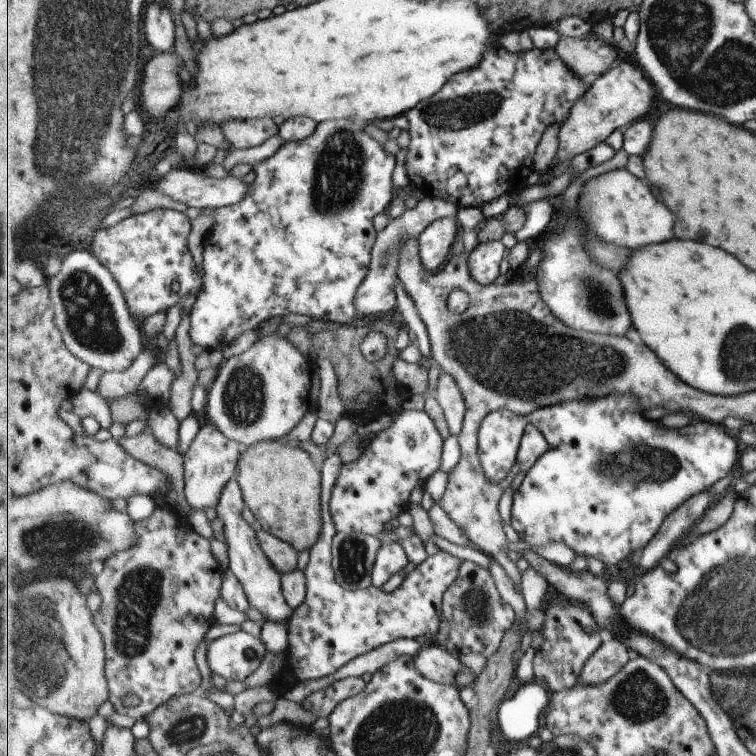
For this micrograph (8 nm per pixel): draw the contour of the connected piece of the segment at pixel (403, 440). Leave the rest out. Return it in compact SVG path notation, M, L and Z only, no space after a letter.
M401 409L399 414L393 417L389 428L378 433L376 438L364 445L364 451L355 462L342 464L340 473L337 475L339 480L333 486L329 500L329 510L337 532L349 535L364 533L380 537L389 529L391 520L397 520L401 512L409 511L411 492L417 486L424 487L441 468L443 442L443 436L426 411Z

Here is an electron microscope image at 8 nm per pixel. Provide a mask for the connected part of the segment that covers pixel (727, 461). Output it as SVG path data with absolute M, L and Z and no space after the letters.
M633 394L571 400L527 415L500 409L491 412L483 420L477 446L485 476L493 484L505 480L511 472L511 466L517 462L519 444L527 424L538 429L549 449L517 483L512 504L513 536L520 537L533 546L543 546L553 540L562 541L576 555L589 556L609 565L619 565L625 558L629 558L629 554L643 550L659 532L663 520L669 514L673 514L695 494L709 490L715 482L728 476L733 466L740 463L744 447L717 423L701 420L681 430L659 426L657 422L643 416L643 412L639 410L639 400Z

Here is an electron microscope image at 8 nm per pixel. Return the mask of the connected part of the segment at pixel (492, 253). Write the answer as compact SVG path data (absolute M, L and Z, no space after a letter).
M501 240L480 242L479 246L469 256L471 276L484 286L494 284L499 276L501 262L507 255L508 249Z

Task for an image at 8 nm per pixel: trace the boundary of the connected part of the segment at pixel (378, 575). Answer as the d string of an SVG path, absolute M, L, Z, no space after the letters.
M384 540L376 557L372 586L383 588L393 576L403 572L403 568L409 563L407 552L403 548L401 541L391 542Z

